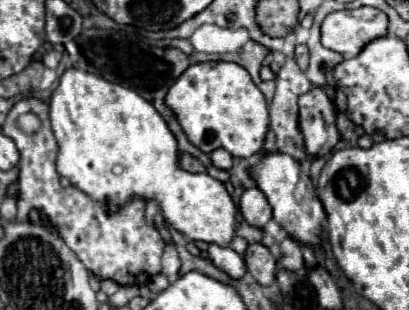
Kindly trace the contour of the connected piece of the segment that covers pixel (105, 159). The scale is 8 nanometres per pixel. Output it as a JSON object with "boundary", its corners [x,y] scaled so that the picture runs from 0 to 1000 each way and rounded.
{"boundary":[[[174,216],[149,242],[144,274],[120,319],[120,377],[144,461],[139,552],[188,610],[208,616],[237,648],[271,648],[267,674],[286,674],[330,629],[350,642],[384,642],[394,687],[433,745],[452,752],[472,777],[531,784],[540,797],[560,790],[565,765],[575,758],[575,745],[565,752],[565,732],[575,739],[579,668],[565,629],[550,616],[550,597],[511,565],[467,565],[438,539],[433,455],[423,429],[384,352],[364,326],[345,319],[345,306],[335,306],[325,287]]]}

